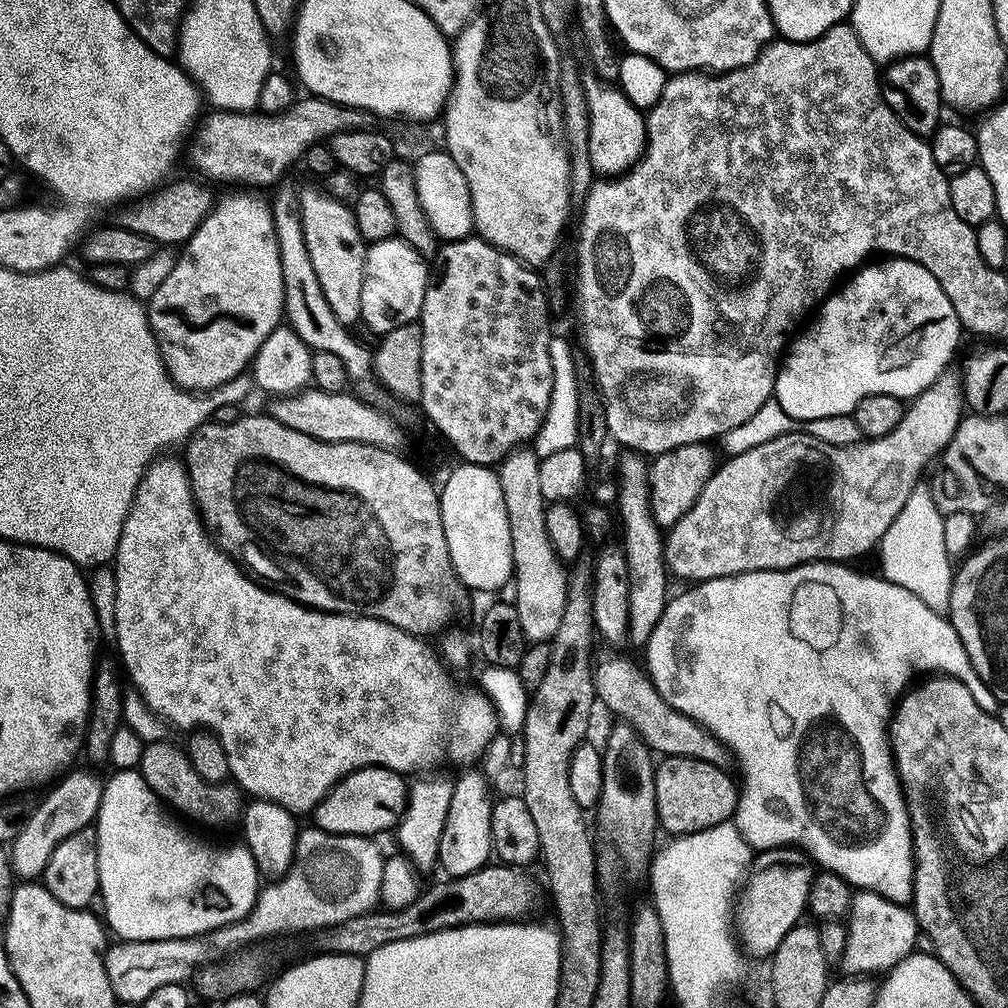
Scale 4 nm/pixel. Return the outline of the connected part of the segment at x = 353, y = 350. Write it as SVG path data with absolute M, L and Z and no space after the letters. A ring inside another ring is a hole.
M288 182L281 183L275 189L276 197L271 197L272 221L278 238L278 250L282 258L282 282L284 283L284 316L287 323L306 342L312 352L326 350L346 362L346 374L353 385L364 384L373 379L372 352L364 344L359 344L351 336L349 325L338 322L334 318L334 310L330 310L330 302L322 294L322 286L318 286L318 276L314 274L314 266L310 263L310 252L306 250L306 238L302 234L300 221L300 198L297 189L292 189Z

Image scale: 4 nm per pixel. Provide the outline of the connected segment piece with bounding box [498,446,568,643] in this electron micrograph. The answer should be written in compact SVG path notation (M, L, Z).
M521 446L508 453L498 465L502 493L509 514L511 548L513 550L513 604L521 619L523 634L531 643L551 641L557 632L565 610L568 589L567 569L555 553L548 537L548 524L544 520L546 501L536 485L538 457L531 447Z

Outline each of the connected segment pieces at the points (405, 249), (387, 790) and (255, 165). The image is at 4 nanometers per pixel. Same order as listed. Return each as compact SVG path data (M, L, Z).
M402 239L377 240L367 245L364 254L364 281L362 282L362 310L360 320L370 331L383 334L403 324L410 324L420 319L422 298L428 289L430 268L425 257L418 254Z
M359 768L350 775L344 776L324 795L322 802L313 808L310 813L311 823L315 827L326 830L330 834L342 834L343 836L371 836L379 837L379 832L391 833L399 824L402 814L408 805L409 785L404 784L405 777L399 772L389 768Z
M311 94L297 99L284 112L265 114L259 110L212 110L209 113L208 117L205 115L195 125L186 148L186 156L192 159L192 164L198 171L205 172L216 180L241 180L244 183L241 185L251 186L256 190L264 190L260 188L267 184L279 185L285 179L284 171L295 160L297 163L311 144L331 141L339 132L363 132L371 129L374 123L372 113L365 108L335 104Z

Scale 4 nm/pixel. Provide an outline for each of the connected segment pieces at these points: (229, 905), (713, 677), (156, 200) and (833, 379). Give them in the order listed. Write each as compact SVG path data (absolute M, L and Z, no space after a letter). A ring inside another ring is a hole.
M117 769L110 778L103 783L103 794L99 806L98 816L94 821L96 837L98 838L98 874L100 886L100 902L104 904L102 911L107 929L120 940L128 941L158 941L158 940L181 940L193 939L212 932L224 925L234 924L245 917L253 908L260 889L260 875L253 855L250 854L247 845L222 846L219 849L210 845L202 844L192 833L178 824L164 807L163 801L152 790L139 769Z
M817 560L811 564L799 564L796 568L778 571L744 572L742 575L703 581L689 588L692 589L676 598L671 597L662 610L646 647L646 671L652 677L652 685L667 704L694 718L694 722L698 722L703 728L708 728L710 734L714 734L731 750L738 768L740 764L744 781L741 779L738 784L740 797L734 823L742 834L745 845L749 849L756 848L755 850L785 846L801 849L823 871L838 874L853 889L877 892L896 904L907 905L912 899L916 858L912 855L912 823L908 817L908 804L904 800L904 790L900 786L900 777L896 774L896 761L892 758L888 743L888 726L894 702L899 701L905 689L921 674L943 674L962 682L966 690L974 694L974 702L978 702L982 710L995 713L998 708L994 694L988 689L986 682L978 678L978 670L974 670L970 654L966 654L966 646L962 646L962 638L958 638L952 621L937 609L926 606L925 602L902 586L892 585L876 574L863 576L844 562Z
M190 180L171 181L155 189L147 196L125 205L117 212L117 227L132 233L150 237L153 243L164 246L178 246L187 243L194 230L203 222L214 206L214 195L204 186Z
M884 258L881 259L881 261L881 264L872 264L873 262L865 263L859 270L853 271L851 275L819 305L818 311L820 311L820 317L818 317L804 333L801 331L799 335L791 341L782 363L777 367L774 399L781 404L782 410L795 422L830 418L832 415L849 415L856 409L856 404L862 402L862 398L866 398L870 394L894 394L901 398L917 396L918 393L922 390L926 390L933 384L934 381L946 371L949 365L951 365L948 363L951 362L952 355L955 354L956 347L960 344L962 329L960 327L958 314L954 314L954 306L950 306L950 298L946 298L942 286L938 286L938 278L934 278L934 274L930 274L930 270L926 270L926 266L922 266L913 260Z

